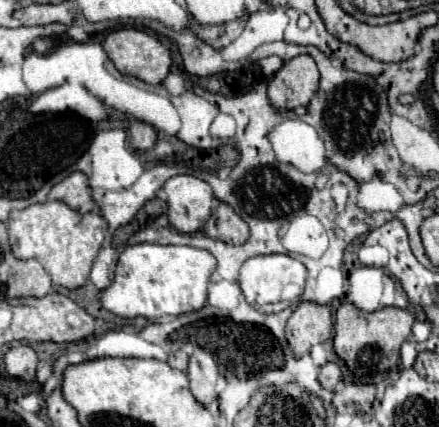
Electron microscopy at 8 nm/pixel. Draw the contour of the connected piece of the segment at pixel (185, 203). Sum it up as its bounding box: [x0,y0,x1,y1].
[164,174,214,232]

